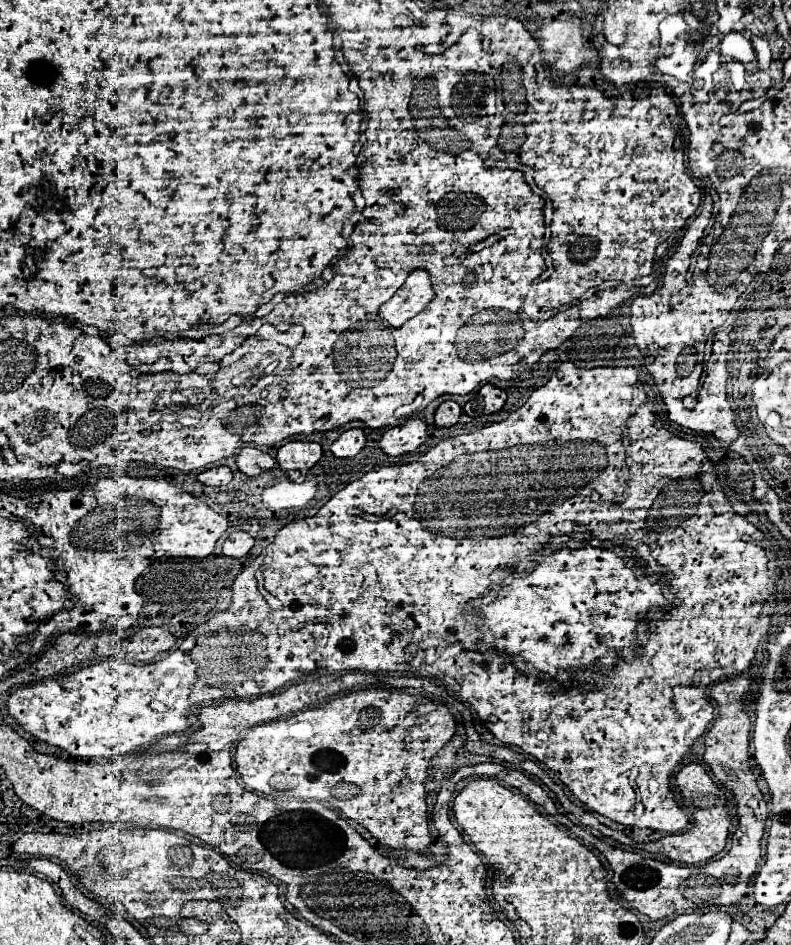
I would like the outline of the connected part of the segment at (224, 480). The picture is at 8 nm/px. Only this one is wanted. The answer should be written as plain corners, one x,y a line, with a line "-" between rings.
212,466
196,476
206,486
224,486
232,480
232,470
228,466

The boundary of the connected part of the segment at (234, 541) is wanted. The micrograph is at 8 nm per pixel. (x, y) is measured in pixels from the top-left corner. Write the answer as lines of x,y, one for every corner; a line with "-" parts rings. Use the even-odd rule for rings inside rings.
232,532
222,546
222,554
232,556
232,558
242,558
246,556
254,546
254,538
248,532

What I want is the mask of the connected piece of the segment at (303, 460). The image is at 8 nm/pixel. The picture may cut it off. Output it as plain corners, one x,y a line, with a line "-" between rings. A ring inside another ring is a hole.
286,442
278,454
276,454
276,462
278,466
288,474
290,470
300,470
300,474
304,476
318,460
322,458
322,446
318,442

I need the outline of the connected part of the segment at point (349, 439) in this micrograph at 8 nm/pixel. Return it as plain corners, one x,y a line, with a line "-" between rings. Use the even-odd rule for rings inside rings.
350,428
330,446
330,450
336,458
352,458
364,448
364,444
366,444
364,430
362,428

